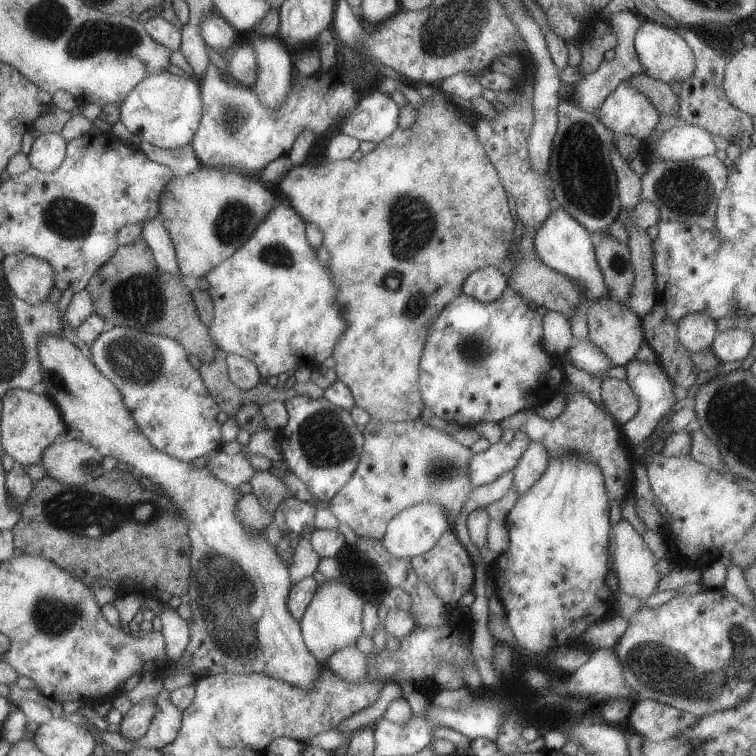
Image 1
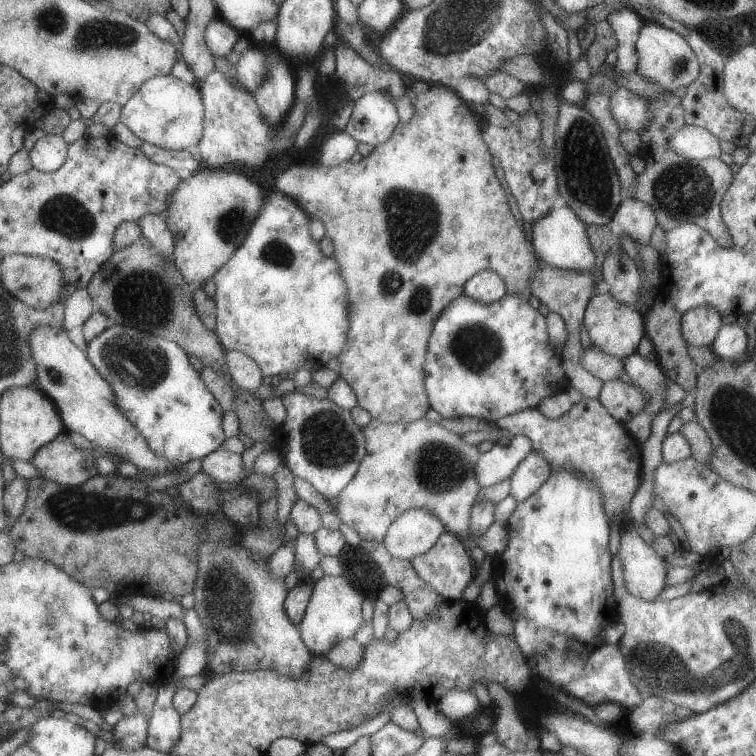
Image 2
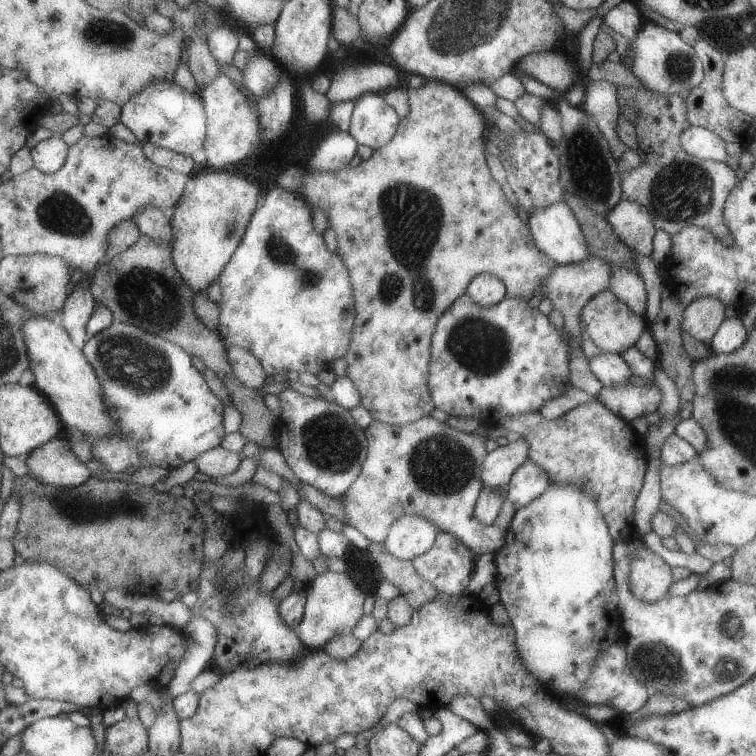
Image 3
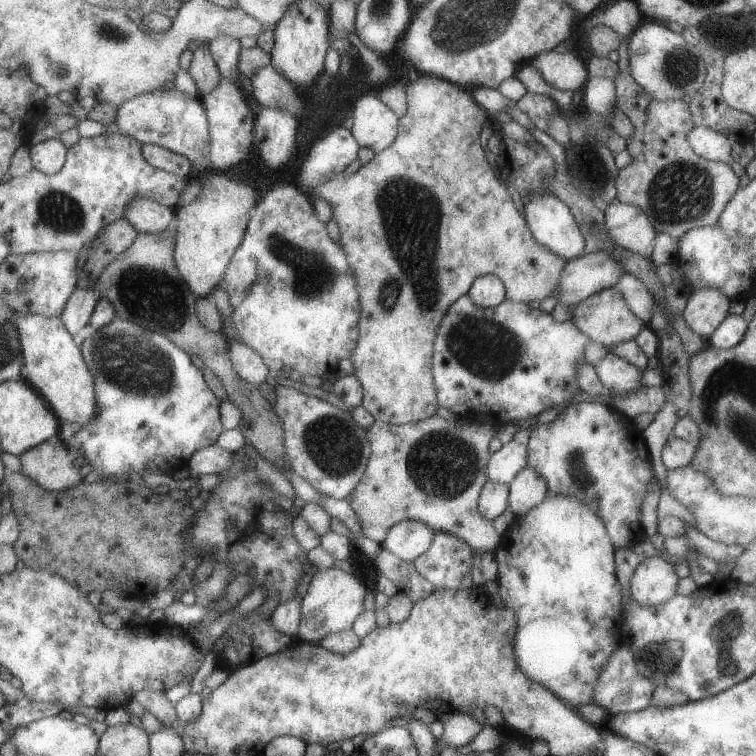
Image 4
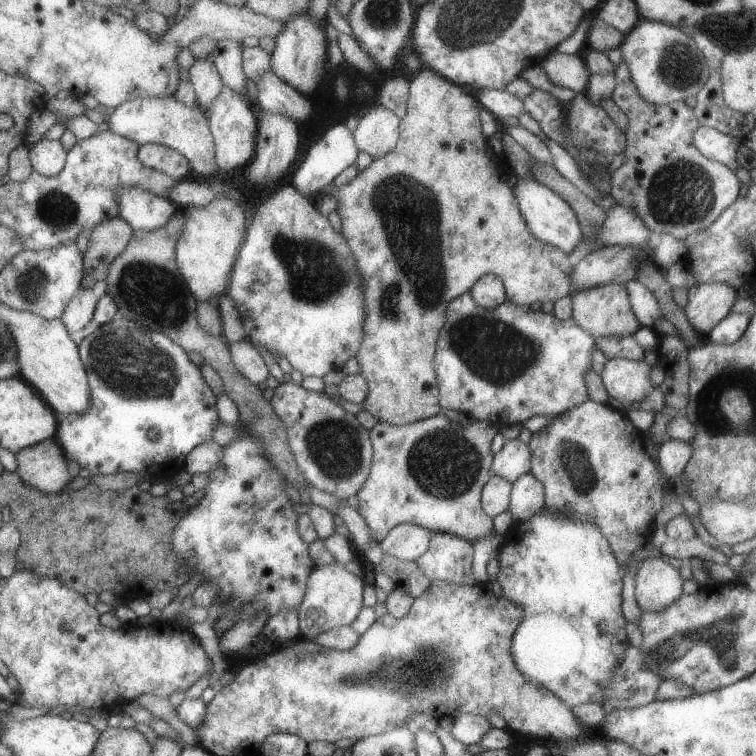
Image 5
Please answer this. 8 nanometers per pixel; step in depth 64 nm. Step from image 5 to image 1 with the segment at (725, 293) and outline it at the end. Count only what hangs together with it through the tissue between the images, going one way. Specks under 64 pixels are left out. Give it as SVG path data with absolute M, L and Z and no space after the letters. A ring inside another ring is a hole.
M694 312L684 316L676 324L678 342L688 350L690 354L702 352L711 348L714 338L717 336L717 321L712 320L706 312Z

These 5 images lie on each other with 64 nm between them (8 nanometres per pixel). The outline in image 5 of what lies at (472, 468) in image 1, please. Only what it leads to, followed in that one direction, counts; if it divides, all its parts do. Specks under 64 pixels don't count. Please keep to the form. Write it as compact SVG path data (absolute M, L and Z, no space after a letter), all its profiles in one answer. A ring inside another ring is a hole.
M519 438L507 440L505 446L497 454L493 454L491 474L496 474L510 483L516 482L522 474L531 472L530 448Z

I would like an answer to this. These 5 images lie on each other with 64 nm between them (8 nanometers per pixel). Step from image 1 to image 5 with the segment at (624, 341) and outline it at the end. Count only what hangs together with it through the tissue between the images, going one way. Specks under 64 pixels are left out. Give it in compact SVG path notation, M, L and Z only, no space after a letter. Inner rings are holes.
M600 284L596 288L578 290L570 295L573 308L573 320L588 332L595 340L598 338L612 338L612 336L633 336L642 324L632 312L628 292L622 284Z

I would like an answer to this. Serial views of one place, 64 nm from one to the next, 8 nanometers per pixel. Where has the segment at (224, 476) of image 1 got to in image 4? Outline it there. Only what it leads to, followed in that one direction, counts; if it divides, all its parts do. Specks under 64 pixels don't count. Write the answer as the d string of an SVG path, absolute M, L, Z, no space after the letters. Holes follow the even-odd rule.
M214 444L194 452L188 463L193 478L212 474L219 475L232 466L232 454Z

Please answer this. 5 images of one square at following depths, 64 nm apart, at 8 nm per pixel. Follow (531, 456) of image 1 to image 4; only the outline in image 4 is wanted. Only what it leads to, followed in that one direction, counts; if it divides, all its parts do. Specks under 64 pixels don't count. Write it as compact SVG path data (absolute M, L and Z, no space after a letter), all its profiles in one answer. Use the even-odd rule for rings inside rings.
M527 465L522 468L510 485L509 504L516 517L524 516L530 508L538 506L548 495L548 484L546 480Z

